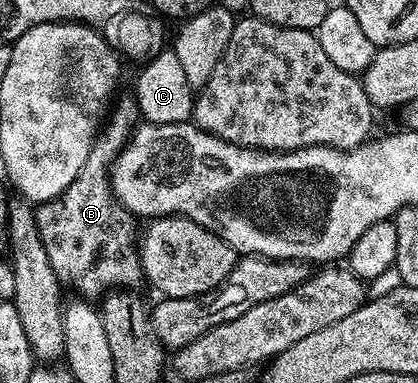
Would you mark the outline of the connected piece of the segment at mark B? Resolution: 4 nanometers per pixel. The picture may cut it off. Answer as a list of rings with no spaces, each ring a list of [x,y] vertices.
[[[127,96],[116,106],[114,103],[109,117],[95,136],[85,164],[81,164],[81,170],[73,182],[65,188],[63,194],[51,202],[42,203],[33,214],[45,256],[49,258],[56,277],[64,287],[72,286],[77,293],[84,294],[83,298],[87,300],[144,281],[137,234],[135,238],[137,218],[119,202],[112,189],[109,173],[109,167],[127,145],[127,139],[136,129],[140,118],[139,105],[134,97]]]

